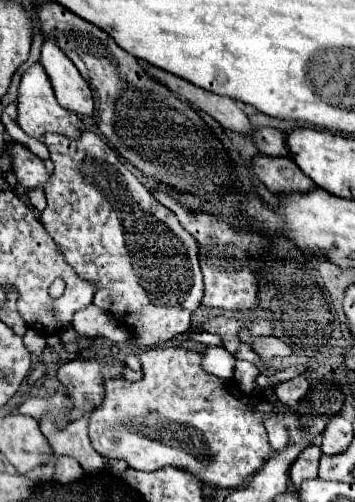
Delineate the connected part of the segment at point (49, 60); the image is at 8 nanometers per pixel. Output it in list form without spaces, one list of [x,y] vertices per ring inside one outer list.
[[[47,39],[41,51],[41,65],[49,75],[57,103],[77,115],[93,115],[95,101],[87,81],[81,77],[77,67],[57,47],[55,39]]]

